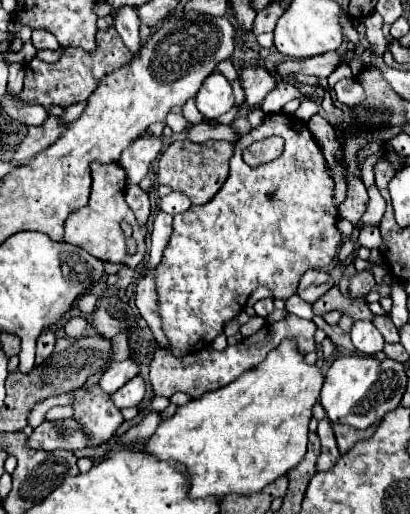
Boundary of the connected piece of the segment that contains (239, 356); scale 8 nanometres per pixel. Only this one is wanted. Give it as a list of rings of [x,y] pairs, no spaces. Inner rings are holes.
[[[288,314],[284,320],[266,324],[256,334],[244,338],[242,342],[238,342],[234,346],[228,346],[222,352],[218,352],[214,348],[204,348],[204,350],[188,354],[186,358],[176,358],[170,352],[158,348],[154,354],[154,360],[150,364],[150,384],[158,396],[170,398],[174,392],[186,392],[192,398],[200,398],[202,394],[208,394],[212,390],[218,390],[218,388],[234,382],[238,376],[248,372],[250,368],[256,368],[266,358],[266,354],[270,350],[274,350],[286,338],[294,340],[302,354],[314,352],[316,350],[314,334],[316,334],[316,324],[312,320],[304,320],[300,316]]]

